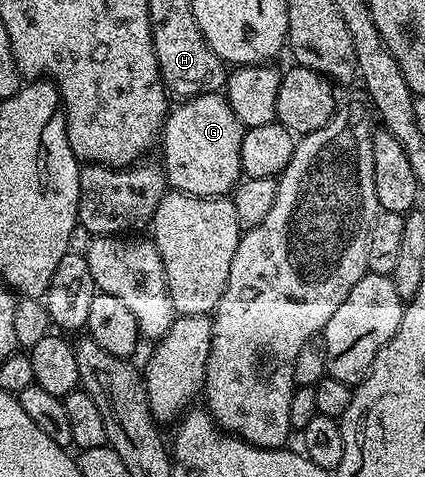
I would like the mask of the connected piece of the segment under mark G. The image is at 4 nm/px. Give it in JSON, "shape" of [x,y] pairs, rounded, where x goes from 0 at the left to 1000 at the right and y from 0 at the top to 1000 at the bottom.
{"shape":[[[525,197],[454,199],[426,216],[433,216],[426,224],[407,222],[395,235],[395,247],[386,252],[381,356],[393,390],[402,398],[464,409],[478,417],[534,411],[569,373],[565,338],[576,268],[567,266],[560,245],[551,245],[551,233],[541,229],[536,210]]]}

